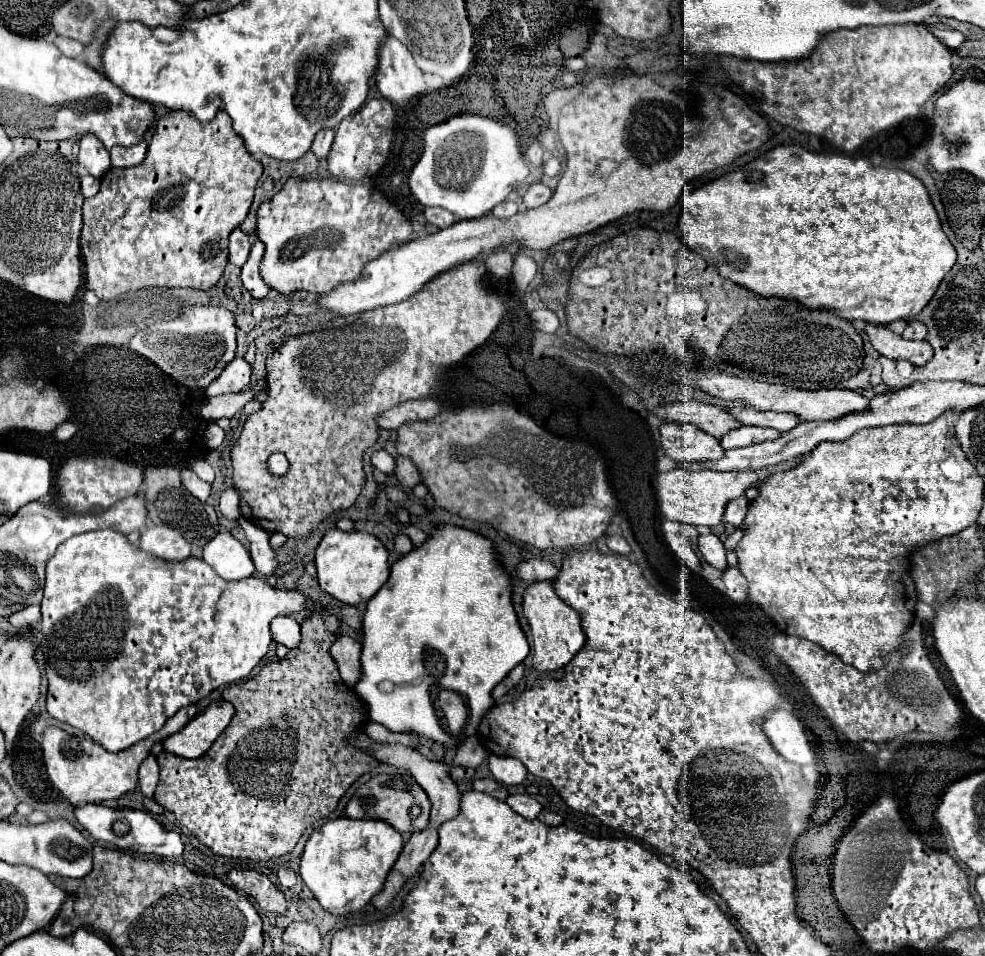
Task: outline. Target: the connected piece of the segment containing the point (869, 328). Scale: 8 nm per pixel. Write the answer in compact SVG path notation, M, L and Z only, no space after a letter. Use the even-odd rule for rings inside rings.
M867 324L865 334L869 336L873 348L891 360L907 360L913 366L925 366L925 362L933 358L933 348L927 340L923 342L905 340L899 334L887 330L885 326L875 324Z

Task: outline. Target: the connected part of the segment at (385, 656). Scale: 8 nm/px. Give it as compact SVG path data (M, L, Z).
M439 526L431 538L415 548L413 552L409 552L407 556L399 558L393 566L391 566L391 576L389 580L383 584L383 588L379 590L379 594L375 594L369 604L367 604L367 612L365 612L365 618L363 618L363 642L361 642L361 678L359 682L355 684L355 692L359 694L359 698L363 698L363 704L367 706L367 718L369 722L377 722L381 726L385 726L387 730L391 732L413 732L417 736L423 736L423 738L429 738L433 742L439 742L439 744L445 744L445 746L459 746L459 742L455 738L445 738L445 730L441 728L439 720L433 718L433 704L431 704L431 690L433 688L445 688L445 690L453 690L457 692L459 696L465 696L463 700L467 702L467 708L469 708L469 734L473 736L477 732L477 726L481 722L481 718L485 716L485 712L493 706L493 688L517 666L525 660L525 656L529 654L529 644L527 644L527 638L519 626L519 620L517 620L517 614L513 610L513 604L511 604L511 580L507 578L505 570L501 568L499 560L497 560L497 554L495 554L495 548L491 546L491 542L475 532L469 532L469 530L463 530L459 526Z

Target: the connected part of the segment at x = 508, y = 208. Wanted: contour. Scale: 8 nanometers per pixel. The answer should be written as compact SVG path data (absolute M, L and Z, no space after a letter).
M503 200L499 206L495 206L495 210L493 210L491 214L497 216L497 218L509 218L509 216L517 214L517 210L519 210L517 202L513 202L513 200Z

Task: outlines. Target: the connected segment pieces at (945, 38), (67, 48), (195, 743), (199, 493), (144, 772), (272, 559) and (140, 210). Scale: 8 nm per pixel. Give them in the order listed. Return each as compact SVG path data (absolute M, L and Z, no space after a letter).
M927 26L927 28L929 28L935 36L939 36L941 42L947 44L949 48L957 48L957 46L961 46L963 40L965 40L965 36L963 36L961 32L957 32L957 30L937 30L937 28L933 28L933 26Z
M57 38L55 44L65 56L71 56L71 58L77 58L85 48L81 42L75 42L75 40L69 40L69 38Z
M217 700L211 702L203 712L199 712L183 730L163 740L163 750L177 754L181 758L203 756L217 736L227 728L235 710L231 702Z
M184 468L180 472L181 482L187 488L187 491L199 499L201 502L206 502L211 494L211 484L203 482L191 468Z
M149 756L139 768L139 788L143 796L149 796L149 798L153 796L157 780L159 780L159 766L157 766L155 756Z
M243 518L239 526L245 530L251 542L251 558L257 572L263 576L275 576L279 562L277 562L277 552L269 546L269 534L259 526L255 526L253 522L249 522L247 518Z
M169 112L157 122L157 132L149 140L149 156L135 168L111 168L101 178L101 192L97 192L93 198L87 198L83 204L83 232L81 232L81 252L85 260L85 274L87 274L87 288L93 290L101 300L113 300L125 292L137 292L145 288L195 288L195 290L209 290L217 284L217 280L223 276L225 264L227 264L227 246L229 246L229 234L245 220L249 206L253 202L253 190L257 186L257 180L263 174L263 166L259 160L253 160L253 156L245 150L243 140L235 134L231 128L231 118L225 112L219 112L213 122L197 122L189 114L181 112Z

